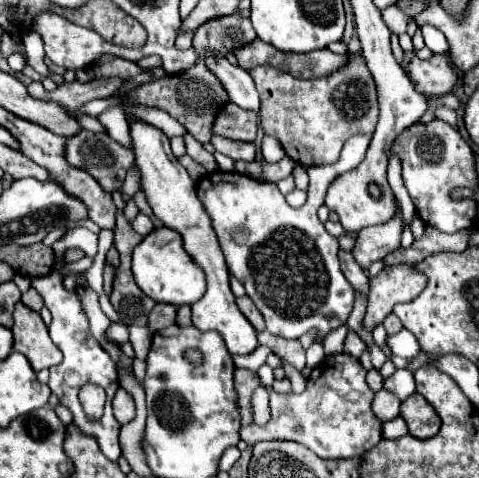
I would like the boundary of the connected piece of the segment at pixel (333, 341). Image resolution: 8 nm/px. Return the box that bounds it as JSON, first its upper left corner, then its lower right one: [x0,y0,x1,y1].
[323,324,349,356]

